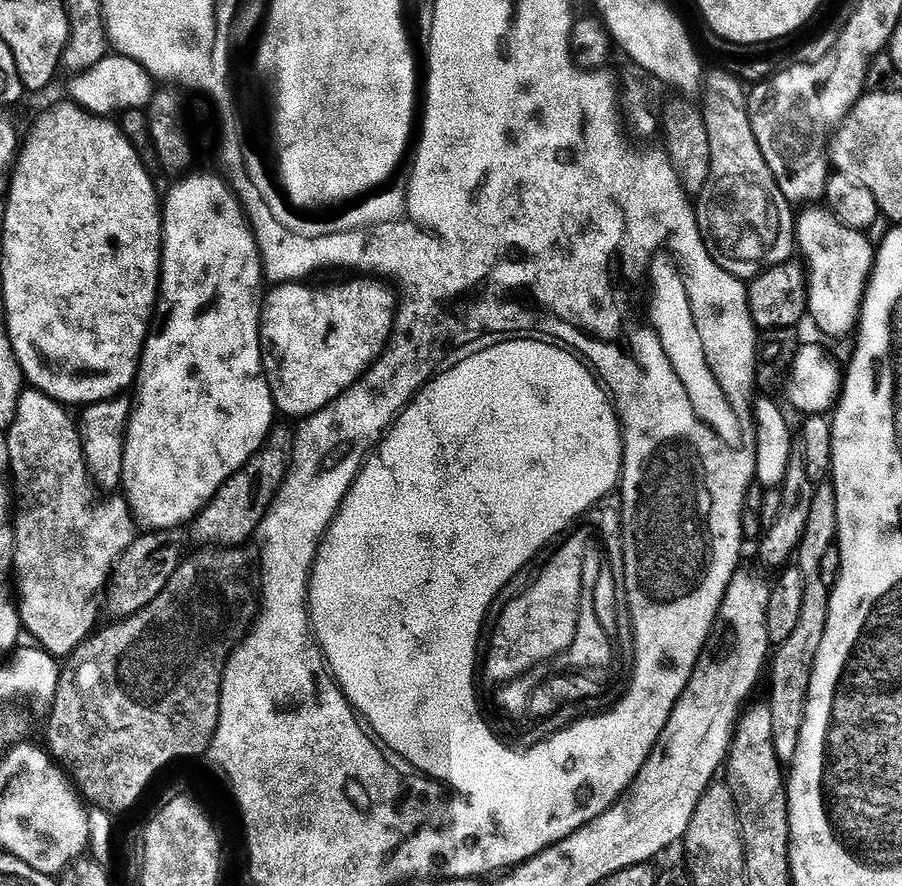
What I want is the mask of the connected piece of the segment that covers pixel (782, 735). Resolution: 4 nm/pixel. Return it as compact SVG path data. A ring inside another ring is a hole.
M817 483L815 489L810 518L804 531L804 540L798 549L798 566L802 570L804 579L802 618L798 622L798 630L794 630L794 634L790 634L787 642L779 645L778 652L780 654L776 658L776 670L772 682L772 701L770 701L772 741L776 744L776 753L781 762L791 762L796 756L800 731L804 725L804 707L808 704L812 667L816 661L818 646L822 646L822 638L826 634L830 588L822 584L820 567L826 552L837 543L838 502L836 501L836 489L832 487L831 483Z

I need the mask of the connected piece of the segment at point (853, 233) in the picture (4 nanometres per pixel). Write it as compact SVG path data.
M810 212L796 225L795 243L804 251L809 274L808 316L828 336L844 336L861 320L861 309L874 269L874 244L865 233L847 228L835 215Z

